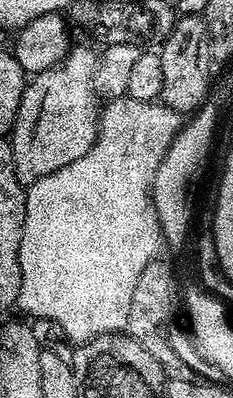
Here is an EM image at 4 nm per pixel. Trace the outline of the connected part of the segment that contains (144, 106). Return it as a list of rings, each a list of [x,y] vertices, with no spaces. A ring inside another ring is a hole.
[[[128,95],[111,97],[103,105],[100,113],[100,131],[96,133],[90,150],[78,158],[78,162],[70,162],[70,166],[62,166],[62,170],[54,170],[54,174],[46,174],[38,182],[27,185],[26,188],[26,218],[22,226],[22,242],[20,243],[20,299],[19,307],[24,307],[29,312],[29,317],[58,322],[68,339],[77,345],[86,343],[99,336],[111,332],[124,332],[128,327],[130,318],[130,298],[134,295],[134,286],[138,277],[151,260],[157,259],[156,252],[162,248],[162,237],[155,206],[152,205],[152,183],[155,172],[162,165],[163,156],[170,150],[171,143],[180,132],[182,125],[181,113],[170,110],[163,102],[138,102],[138,98]]]

